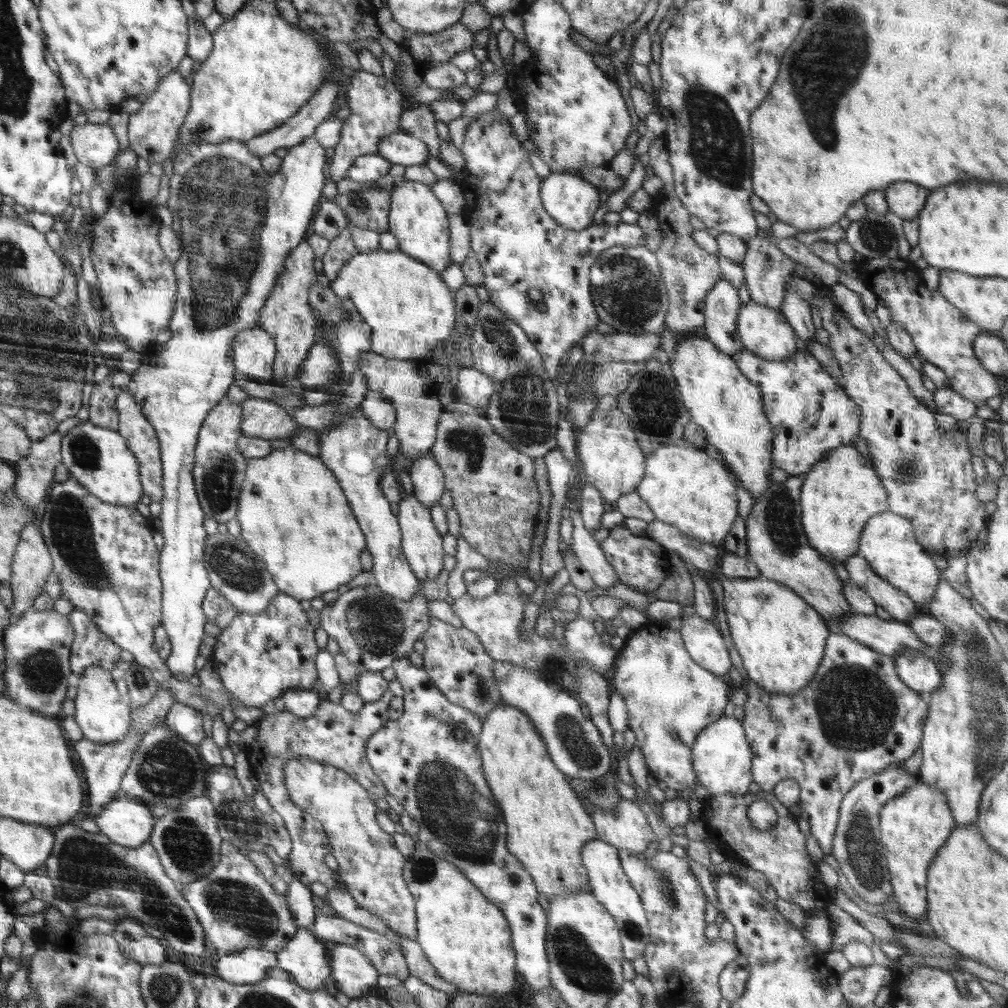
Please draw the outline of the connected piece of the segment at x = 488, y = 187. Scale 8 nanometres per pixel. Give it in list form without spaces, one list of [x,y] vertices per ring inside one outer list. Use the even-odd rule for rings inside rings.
[[[497,107],[490,112],[485,112],[481,114],[474,122],[468,125],[467,133],[465,134],[465,139],[461,149],[461,154],[465,159],[465,168],[468,172],[474,174],[476,178],[476,188],[478,192],[472,192],[472,194],[478,194],[476,200],[478,200],[478,206],[488,206],[488,208],[474,208],[472,214],[468,214],[468,224],[469,234],[471,239],[471,250],[474,251],[478,262],[480,262],[484,275],[483,287],[486,288],[490,302],[498,308],[500,312],[503,312],[510,320],[514,321],[530,339],[530,342],[534,345],[534,348],[539,352],[540,358],[542,359],[542,364],[544,365],[544,370],[546,374],[553,380],[556,380],[559,376],[560,363],[562,358],[568,357],[569,350],[574,344],[581,344],[583,341],[583,336],[588,334],[590,331],[596,330],[596,325],[599,321],[597,317],[597,312],[595,311],[595,306],[592,300],[592,289],[591,282],[589,279],[590,267],[596,262],[599,254],[606,249],[612,248],[613,246],[644,246],[646,245],[646,234],[643,232],[642,228],[635,224],[618,224],[616,226],[609,225],[606,222],[602,224],[592,224],[588,226],[585,231],[574,231],[560,227],[560,224],[554,220],[542,206],[542,199],[540,196],[540,189],[543,178],[540,177],[536,171],[532,168],[530,164],[529,156],[531,152],[528,152],[522,146],[522,140],[518,140],[513,134],[511,124],[506,119],[502,119],[502,114],[498,112]],[[532,288],[538,288],[542,292],[542,298],[540,300],[532,300],[528,297],[528,290]]]

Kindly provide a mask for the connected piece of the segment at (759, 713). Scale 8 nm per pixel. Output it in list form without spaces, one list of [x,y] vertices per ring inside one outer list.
[[[830,632],[814,678],[796,694],[772,694],[748,679],[748,699],[741,721],[752,751],[753,781],[762,791],[788,779],[800,785],[798,805],[808,814],[811,833],[824,854],[831,854],[843,796],[857,782],[882,772],[890,763],[905,762],[921,744],[928,704],[921,693],[908,688],[896,672],[894,659],[844,633]]]

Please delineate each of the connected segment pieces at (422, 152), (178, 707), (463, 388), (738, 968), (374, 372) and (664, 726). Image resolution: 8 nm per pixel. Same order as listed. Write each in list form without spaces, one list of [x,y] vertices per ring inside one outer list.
[[[400,130],[392,136],[383,138],[379,142],[377,152],[392,164],[403,164],[405,167],[426,164],[430,155],[425,142]]]
[[[176,703],[170,708],[164,725],[177,732],[186,742],[198,745],[206,737],[202,728],[202,717],[202,713],[194,708]]]
[[[464,368],[458,374],[456,384],[458,400],[473,407],[484,409],[490,404],[490,397],[494,394],[494,383],[478,369]]]
[[[739,954],[721,972],[718,978],[718,986],[721,996],[733,1003],[746,990],[746,982],[749,978],[749,967],[745,957]]]
[[[372,351],[360,352],[357,371],[366,377],[369,391],[383,394],[395,408],[393,427],[395,436],[400,441],[399,454],[410,458],[410,461],[419,460],[426,455],[435,444],[438,419],[443,411],[438,400],[438,384],[430,379],[426,362],[418,359],[386,358]]]
[[[649,622],[633,629],[626,638],[615,661],[613,681],[615,692],[620,693],[625,700],[628,726],[634,731],[635,744],[641,748],[645,756],[649,774],[654,775],[658,781],[666,782],[671,794],[678,790],[690,792],[690,787],[697,781],[692,764],[691,746],[703,728],[724,715],[734,688],[727,679],[708,672],[690,658],[678,631],[668,629],[663,625],[662,629],[659,629],[656,623]]]

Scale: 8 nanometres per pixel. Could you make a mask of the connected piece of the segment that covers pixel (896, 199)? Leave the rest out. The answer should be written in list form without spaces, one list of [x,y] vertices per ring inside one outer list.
[[[899,181],[892,183],[883,193],[889,206],[888,211],[910,220],[919,216],[931,191],[916,183]]]

